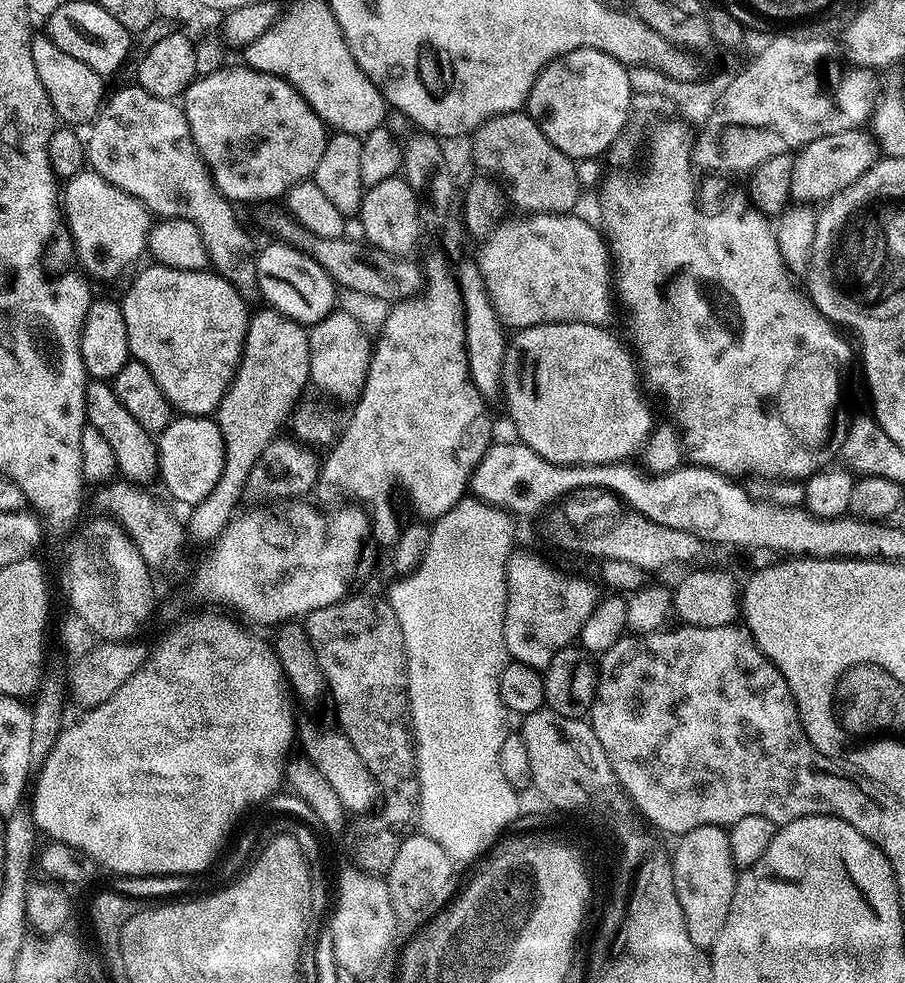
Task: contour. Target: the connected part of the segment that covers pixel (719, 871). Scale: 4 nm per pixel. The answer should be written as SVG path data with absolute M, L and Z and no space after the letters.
M703 824L690 830L675 841L676 853L671 853L674 888L678 890L678 902L682 902L682 914L686 922L686 934L694 946L710 950L718 942L718 933L730 914L730 902L734 902L738 869L730 852L727 831L718 824Z

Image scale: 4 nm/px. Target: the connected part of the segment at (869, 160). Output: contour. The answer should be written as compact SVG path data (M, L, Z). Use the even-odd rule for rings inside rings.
M859 128L842 130L842 134L826 134L822 138L814 138L814 142L804 145L799 152L795 153L792 161L794 166L794 174L790 174L792 200L800 206L819 205L834 194L846 190L846 186L858 182L858 178L862 178L862 174L866 174L866 170L870 170L870 166L876 163L877 159L878 148L873 137L867 131Z

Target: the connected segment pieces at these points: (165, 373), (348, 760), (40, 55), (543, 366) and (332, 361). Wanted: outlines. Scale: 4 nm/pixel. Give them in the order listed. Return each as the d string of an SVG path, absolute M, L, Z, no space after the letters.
M153 263L151 267L133 278L128 293L122 299L131 359L142 362L142 366L154 374L154 382L158 382L162 394L166 394L177 413L211 417L236 377L250 311L240 297L241 289L215 271L174 270L158 263Z
M301 719L298 724L298 744L304 747L303 755L330 782L331 789L338 794L340 803L349 813L367 813L377 803L380 788L376 784L374 774L370 774L370 770L366 770L366 762L362 762L358 750L354 750L350 738L346 738L343 732L339 730L328 732L327 726L319 724L316 720Z
M48 34L33 35L30 55L34 57L34 70L38 74L38 82L42 82L42 90L46 90L46 98L50 98L50 106L56 112L57 121L68 126L91 125L99 116L106 99L105 77L90 70L90 66L86 66L85 62L80 62L60 50Z
M535 324L532 328L521 328L511 337L506 362L504 363L503 399L508 402L508 416L516 427L519 443L534 450L542 458L546 458L551 464L619 464L631 461L632 455L639 453L652 434L654 421L652 421L652 408L640 389L642 384L642 372L638 367L637 357L615 336L607 332L607 327L598 324Z
M333 310L329 316L311 325L308 333L310 342L310 380L313 385L329 392L329 397L338 396L349 402L360 398L360 392L368 377L368 363L374 351L373 341L368 340L364 328L348 312Z

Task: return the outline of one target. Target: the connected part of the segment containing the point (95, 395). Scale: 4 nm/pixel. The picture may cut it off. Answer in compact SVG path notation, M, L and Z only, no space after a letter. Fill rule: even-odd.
M89 379L86 386L86 414L84 415L87 427L98 430L102 438L114 450L116 467L119 475L125 481L141 486L151 485L151 480L157 479L160 470L160 453L153 433L142 430L138 422L130 415L130 410L118 402L118 394L113 390L111 383L106 380Z

